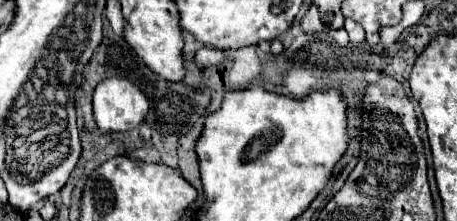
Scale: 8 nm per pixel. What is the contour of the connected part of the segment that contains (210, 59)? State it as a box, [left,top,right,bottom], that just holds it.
[193,48,225,68]

